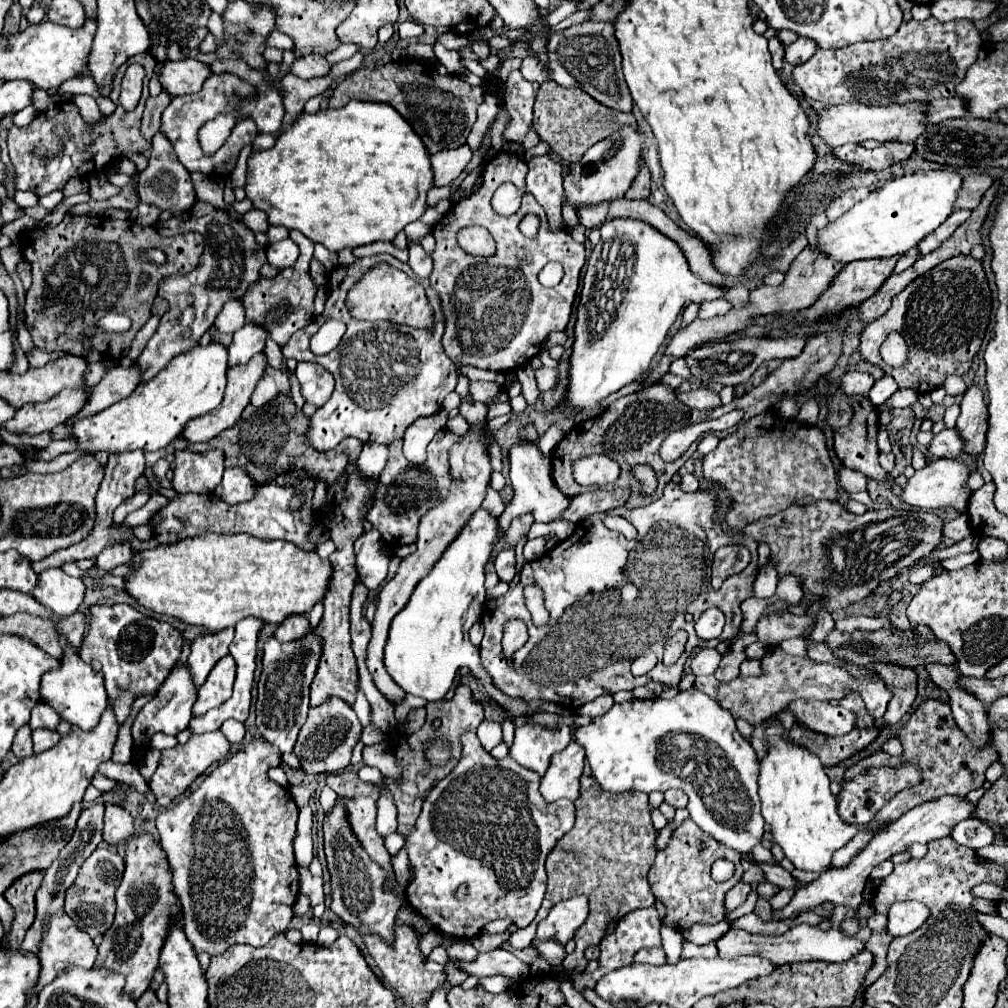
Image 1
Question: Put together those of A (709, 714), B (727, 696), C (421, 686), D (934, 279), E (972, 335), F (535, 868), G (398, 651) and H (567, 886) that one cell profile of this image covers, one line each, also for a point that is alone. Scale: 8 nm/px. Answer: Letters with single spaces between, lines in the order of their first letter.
A
B
C G
D E
F
H

